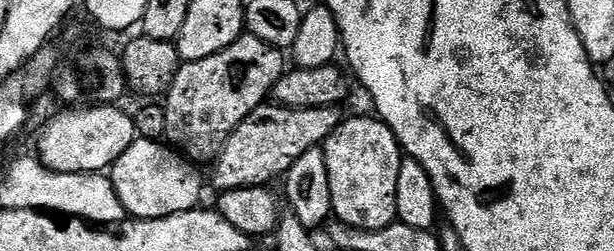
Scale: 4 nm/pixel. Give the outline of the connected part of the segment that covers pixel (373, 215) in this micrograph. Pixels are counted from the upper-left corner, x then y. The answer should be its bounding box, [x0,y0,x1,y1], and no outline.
[323,116,403,232]

